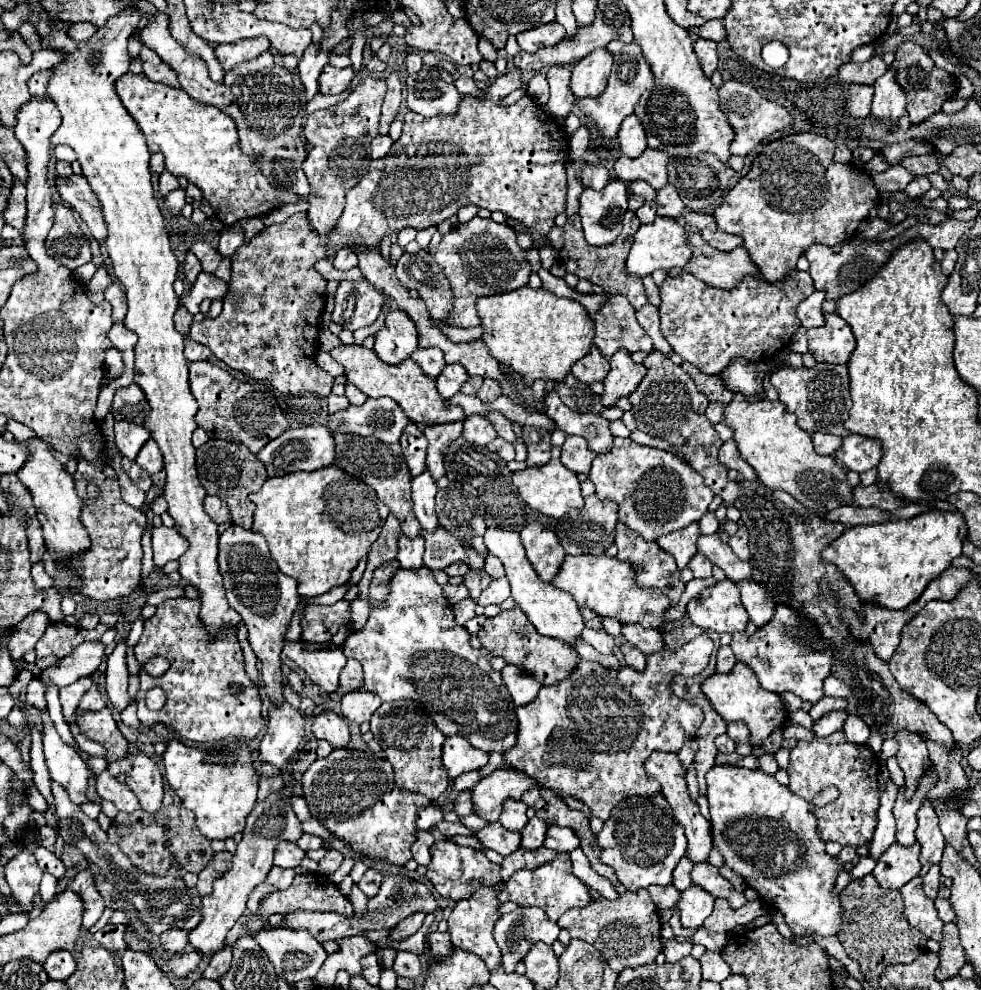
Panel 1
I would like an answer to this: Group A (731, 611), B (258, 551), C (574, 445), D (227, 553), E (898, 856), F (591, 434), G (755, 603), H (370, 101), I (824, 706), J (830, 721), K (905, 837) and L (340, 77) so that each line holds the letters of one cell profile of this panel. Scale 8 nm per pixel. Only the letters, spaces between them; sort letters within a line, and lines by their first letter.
A
B D
C
E
F
G
H
I
J
K
L

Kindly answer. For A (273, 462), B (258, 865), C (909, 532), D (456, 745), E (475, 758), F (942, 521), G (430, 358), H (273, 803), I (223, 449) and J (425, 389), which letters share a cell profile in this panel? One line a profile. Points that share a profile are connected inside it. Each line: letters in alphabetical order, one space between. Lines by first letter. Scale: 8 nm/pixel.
A
B H
C F
D E
G
I
J

